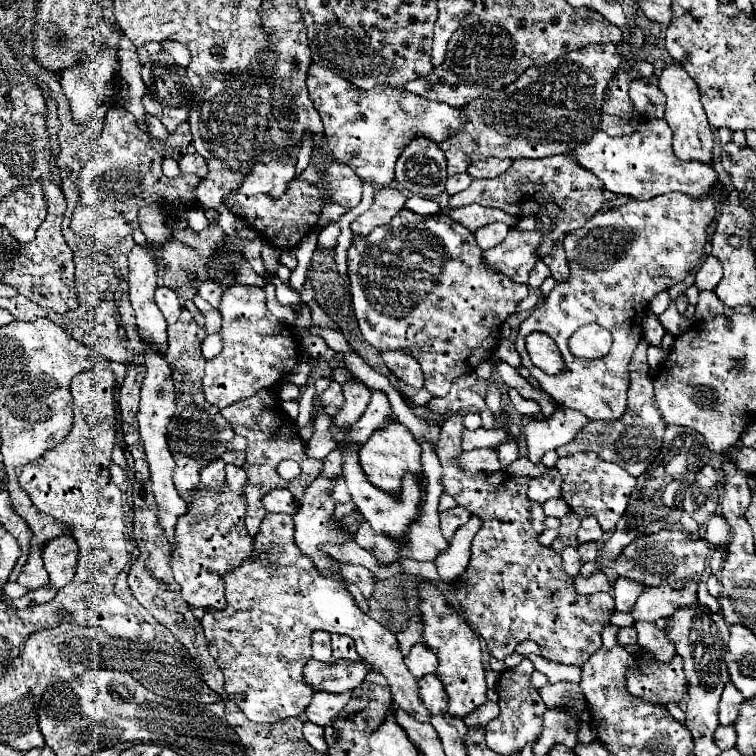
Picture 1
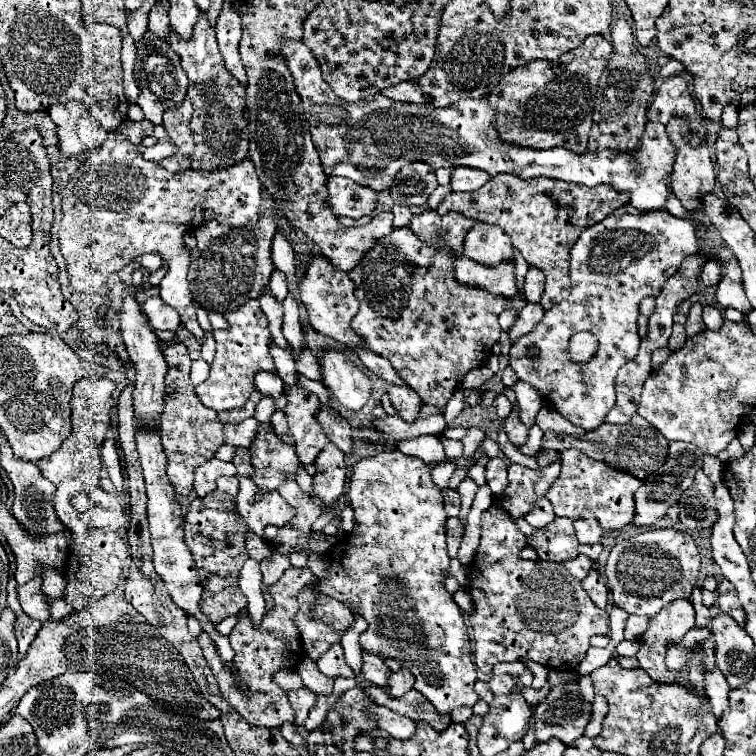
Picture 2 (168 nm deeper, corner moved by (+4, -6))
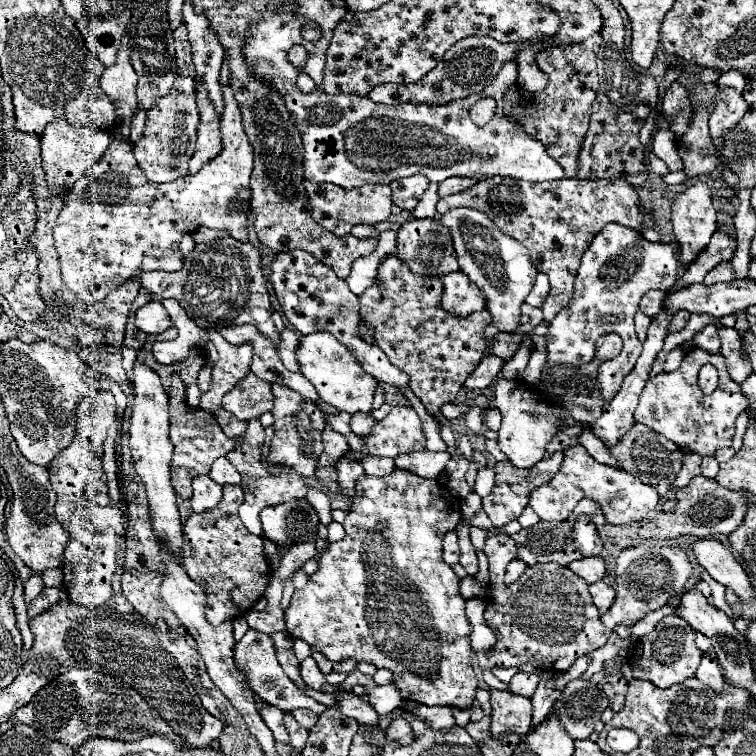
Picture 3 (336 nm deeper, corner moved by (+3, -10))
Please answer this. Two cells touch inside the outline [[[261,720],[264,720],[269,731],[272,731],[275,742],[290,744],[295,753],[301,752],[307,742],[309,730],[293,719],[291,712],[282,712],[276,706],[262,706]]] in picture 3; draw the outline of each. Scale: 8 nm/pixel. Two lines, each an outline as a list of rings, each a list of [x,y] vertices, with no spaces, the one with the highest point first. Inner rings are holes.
[[[265,704],[265,706],[261,707],[259,713],[261,720],[264,720],[269,731],[272,731],[275,742],[289,744],[289,734],[283,721],[284,711],[282,712],[282,710],[276,706]]]
[[[284,712],[283,721],[289,734],[289,744],[295,753],[301,752],[307,742],[309,730],[293,719],[291,712]]]

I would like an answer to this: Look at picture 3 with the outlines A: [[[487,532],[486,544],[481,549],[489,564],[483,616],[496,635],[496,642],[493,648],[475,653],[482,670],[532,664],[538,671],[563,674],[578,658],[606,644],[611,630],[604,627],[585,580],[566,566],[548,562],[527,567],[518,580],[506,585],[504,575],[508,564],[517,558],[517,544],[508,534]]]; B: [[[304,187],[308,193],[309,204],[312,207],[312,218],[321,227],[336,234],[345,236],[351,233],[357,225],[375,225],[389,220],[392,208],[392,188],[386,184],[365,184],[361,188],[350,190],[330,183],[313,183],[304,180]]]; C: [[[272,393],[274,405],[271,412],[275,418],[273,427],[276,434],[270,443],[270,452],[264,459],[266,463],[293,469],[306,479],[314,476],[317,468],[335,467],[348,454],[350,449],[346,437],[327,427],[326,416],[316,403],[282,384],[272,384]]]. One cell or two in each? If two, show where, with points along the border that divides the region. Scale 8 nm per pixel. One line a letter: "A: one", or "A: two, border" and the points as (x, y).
A: one
B: one
C: two, border (327, 427), (321, 433), (323, 451), (317, 458), (317, 467)

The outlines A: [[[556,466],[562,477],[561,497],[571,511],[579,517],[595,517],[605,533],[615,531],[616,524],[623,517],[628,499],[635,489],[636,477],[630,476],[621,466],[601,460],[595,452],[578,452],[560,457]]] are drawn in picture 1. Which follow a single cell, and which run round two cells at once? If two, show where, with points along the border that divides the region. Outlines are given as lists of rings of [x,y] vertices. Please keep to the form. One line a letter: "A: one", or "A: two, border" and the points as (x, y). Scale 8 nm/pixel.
A: one

